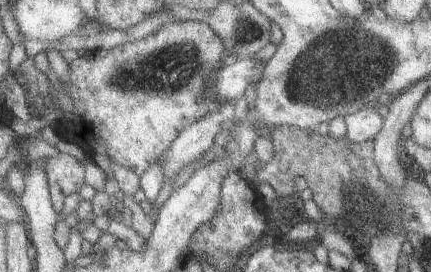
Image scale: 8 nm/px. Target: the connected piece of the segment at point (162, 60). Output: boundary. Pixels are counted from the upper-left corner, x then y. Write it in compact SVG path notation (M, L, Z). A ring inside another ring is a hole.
M175 20L142 39L79 55L69 64L68 80L59 84L73 101L73 119L91 121L93 139L98 144L105 144L110 161L140 176L160 159L181 131L225 103L217 99L213 91L213 81L221 71L225 56L222 39L205 22Z

